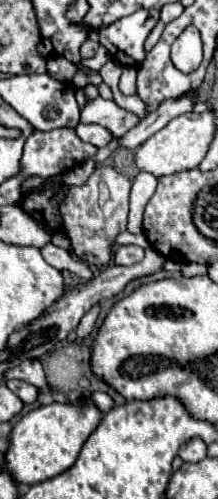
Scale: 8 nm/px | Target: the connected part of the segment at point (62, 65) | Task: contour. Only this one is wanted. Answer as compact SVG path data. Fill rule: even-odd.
M49 57L47 59L47 73L59 81L71 81L73 75L77 73L77 67L73 63L69 63L67 59L61 59L61 57Z

